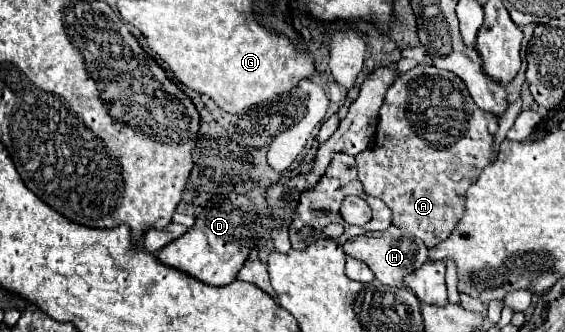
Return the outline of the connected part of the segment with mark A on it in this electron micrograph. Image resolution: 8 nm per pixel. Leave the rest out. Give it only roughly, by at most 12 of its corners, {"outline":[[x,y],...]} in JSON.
{"outline":[[423,65],[385,95],[365,191],[427,247],[465,213],[497,117]]}

